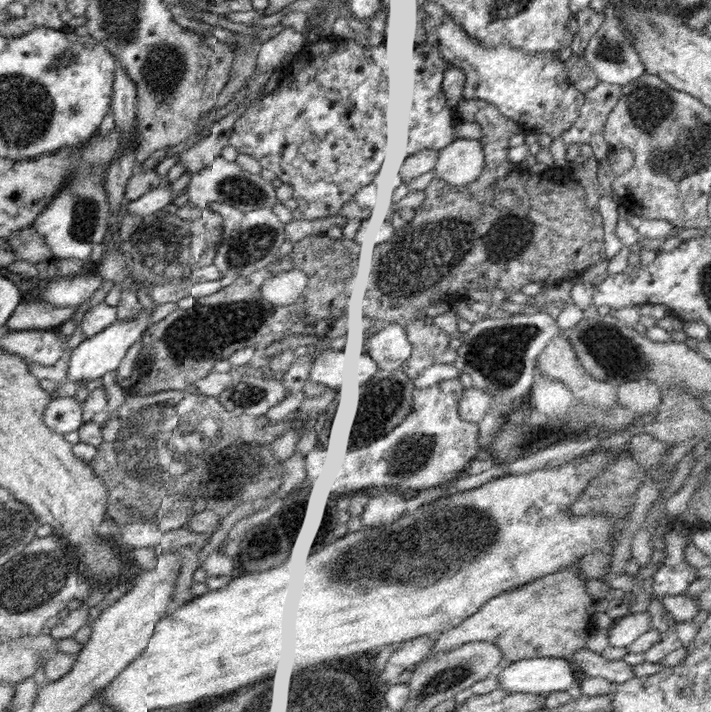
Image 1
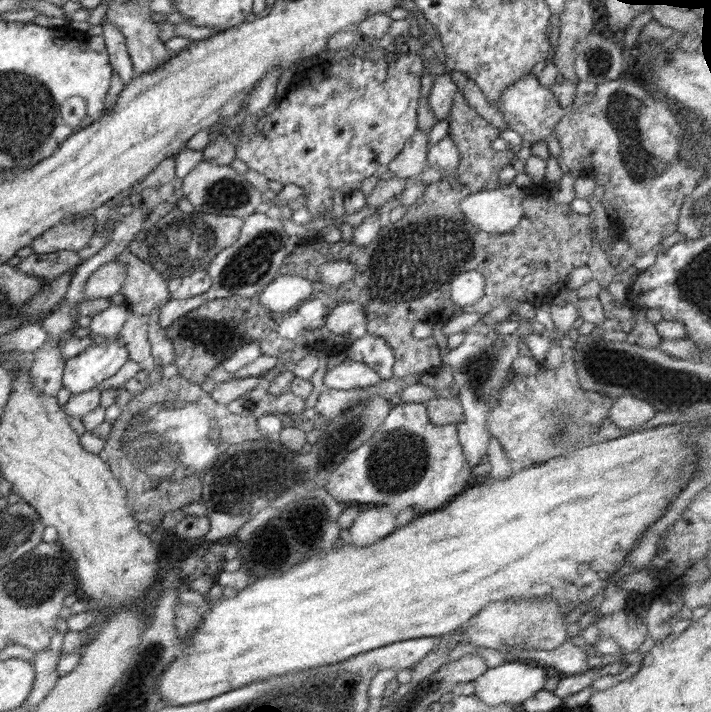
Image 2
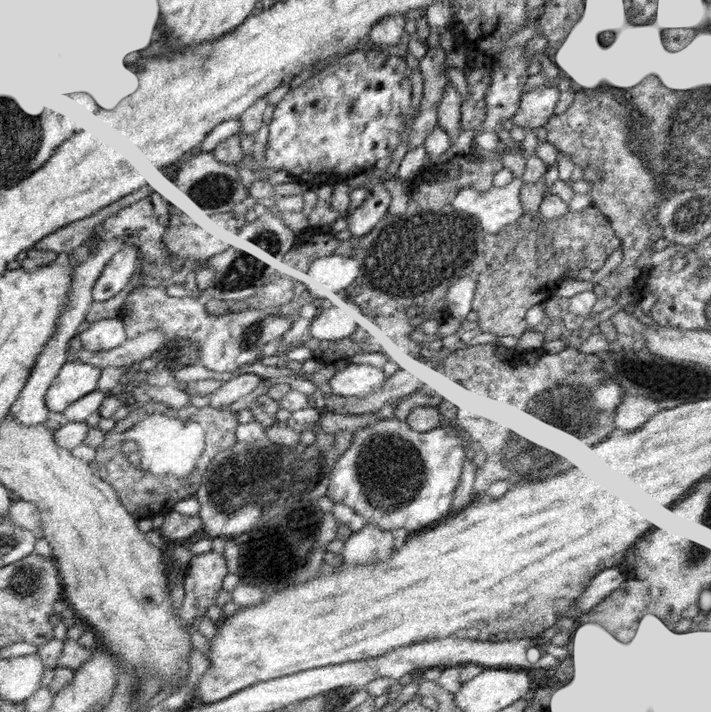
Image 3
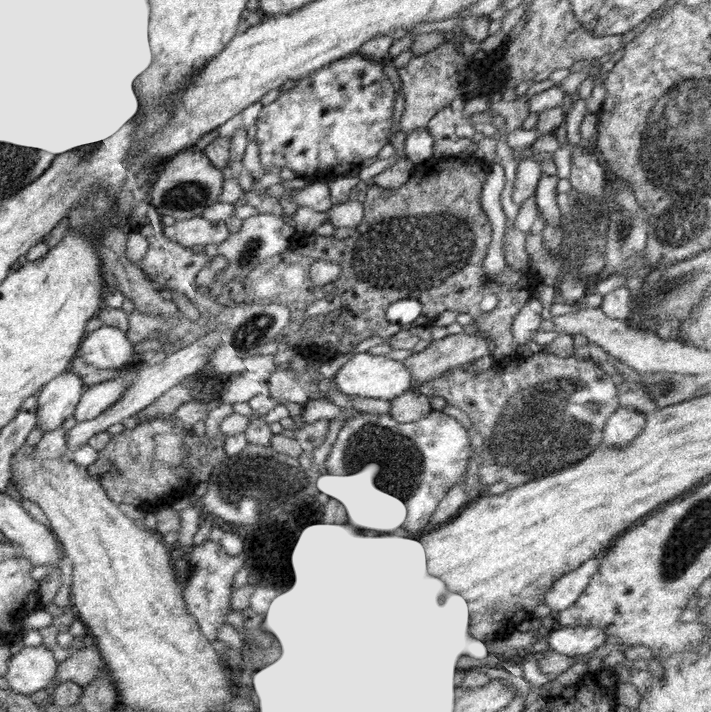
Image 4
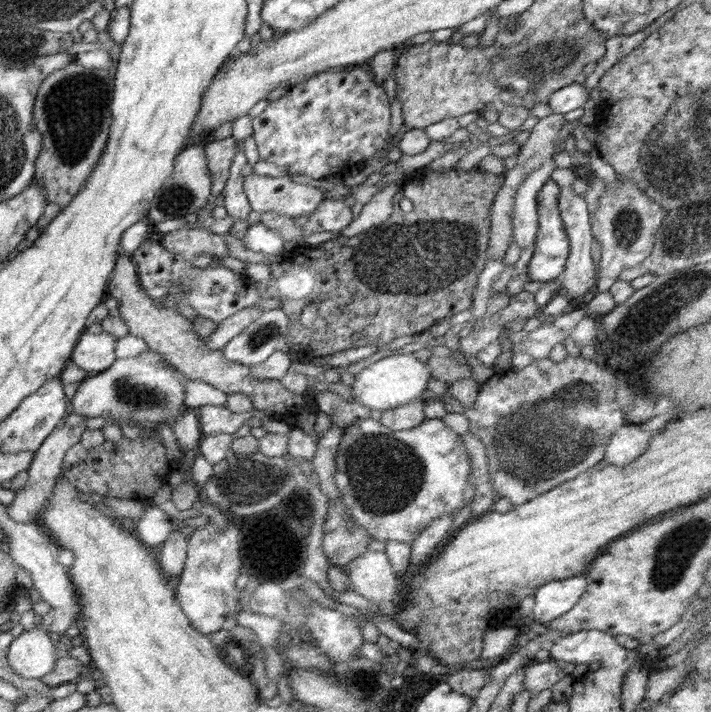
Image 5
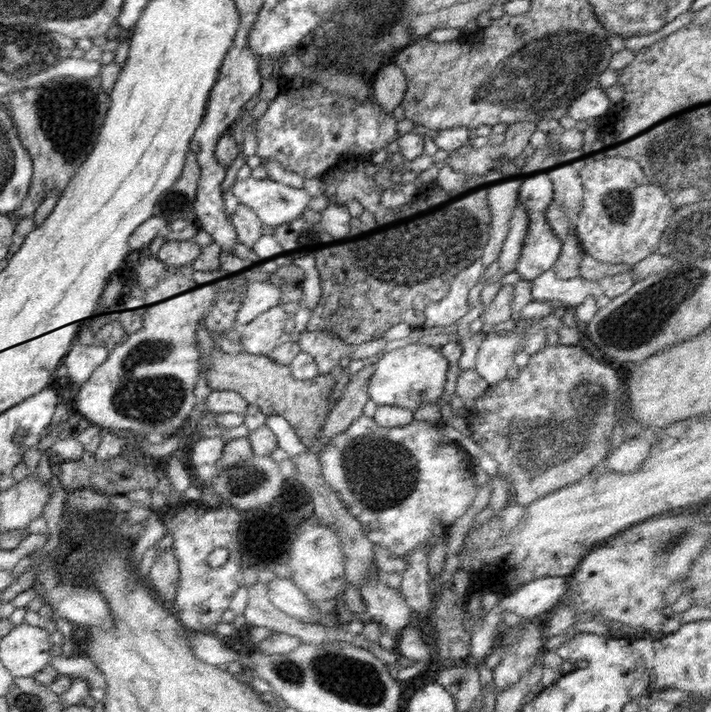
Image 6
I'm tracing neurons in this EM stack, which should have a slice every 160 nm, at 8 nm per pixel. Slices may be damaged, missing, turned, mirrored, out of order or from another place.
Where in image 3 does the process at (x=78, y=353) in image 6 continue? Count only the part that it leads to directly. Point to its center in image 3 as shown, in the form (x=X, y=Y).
(x=106, y=335)

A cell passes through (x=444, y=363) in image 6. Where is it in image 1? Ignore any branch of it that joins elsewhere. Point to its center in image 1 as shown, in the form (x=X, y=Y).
(x=335, y=369)

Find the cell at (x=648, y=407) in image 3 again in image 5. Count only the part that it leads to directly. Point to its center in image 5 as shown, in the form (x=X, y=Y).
(x=629, y=443)

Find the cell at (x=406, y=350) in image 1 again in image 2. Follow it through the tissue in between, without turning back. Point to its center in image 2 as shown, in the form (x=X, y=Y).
(x=372, y=350)

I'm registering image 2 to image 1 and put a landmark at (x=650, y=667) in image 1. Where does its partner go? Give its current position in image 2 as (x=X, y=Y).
(x=636, y=669)

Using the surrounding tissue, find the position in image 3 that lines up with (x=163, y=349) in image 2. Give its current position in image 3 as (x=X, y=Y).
(x=161, y=352)

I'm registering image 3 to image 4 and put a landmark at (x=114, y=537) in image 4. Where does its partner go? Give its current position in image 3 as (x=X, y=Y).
(x=106, y=538)

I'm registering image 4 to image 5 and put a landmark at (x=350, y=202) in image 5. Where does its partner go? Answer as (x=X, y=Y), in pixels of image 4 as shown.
(x=346, y=197)

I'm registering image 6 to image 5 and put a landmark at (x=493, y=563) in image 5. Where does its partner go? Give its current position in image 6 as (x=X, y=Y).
(x=492, y=559)

